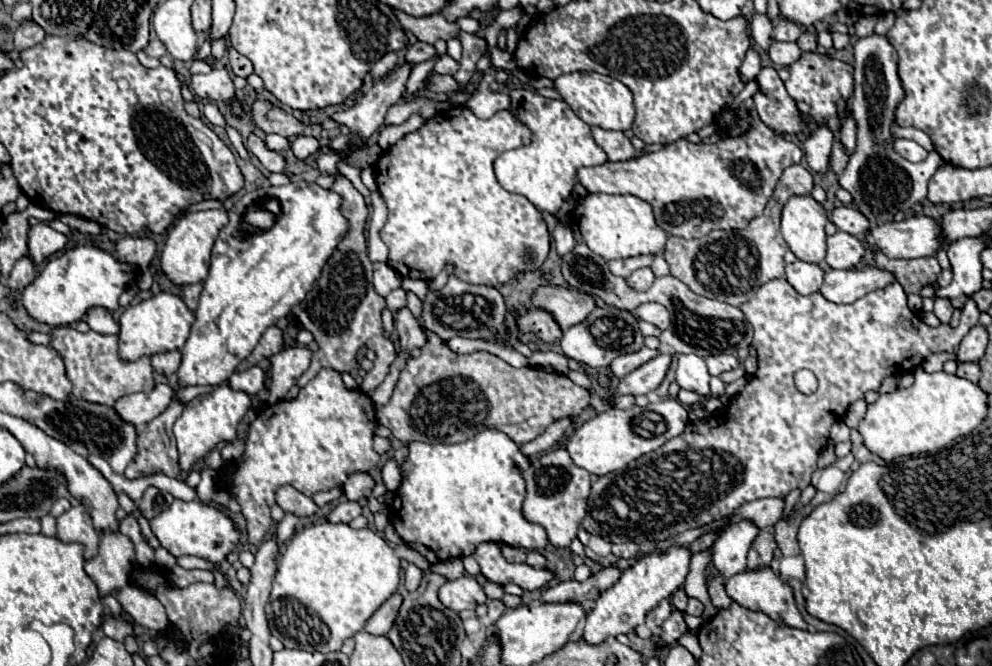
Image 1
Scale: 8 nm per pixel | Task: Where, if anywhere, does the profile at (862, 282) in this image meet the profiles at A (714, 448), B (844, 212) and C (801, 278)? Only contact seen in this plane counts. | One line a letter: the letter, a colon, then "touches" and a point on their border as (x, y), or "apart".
A: touches (856, 299)
B: apart
C: touches (822, 281)

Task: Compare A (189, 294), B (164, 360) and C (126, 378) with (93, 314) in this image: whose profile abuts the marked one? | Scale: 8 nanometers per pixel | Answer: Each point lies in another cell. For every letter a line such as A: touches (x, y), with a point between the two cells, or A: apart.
A: apart
B: apart
C: touches (102, 333)

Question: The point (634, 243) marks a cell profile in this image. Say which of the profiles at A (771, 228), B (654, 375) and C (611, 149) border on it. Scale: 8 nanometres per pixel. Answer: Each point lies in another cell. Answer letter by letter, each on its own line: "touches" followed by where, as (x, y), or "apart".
A: touches (665, 244)
B: apart
C: apart

